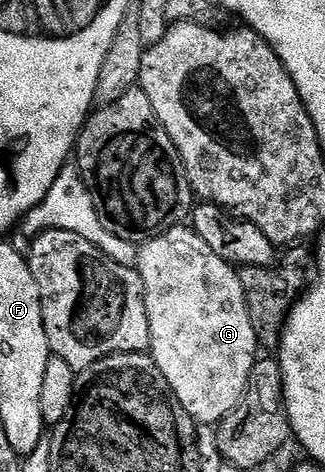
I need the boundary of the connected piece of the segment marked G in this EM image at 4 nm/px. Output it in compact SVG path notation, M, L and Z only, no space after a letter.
M176 227L170 233L162 233L161 236L153 237L151 240L144 241L138 246L137 272L143 279L143 302L147 308L149 331L151 332L149 355L157 363L161 375L165 375L173 395L181 403L181 407L185 407L187 414L200 426L218 426L224 417L228 417L239 406L241 399L246 395L247 384L257 360L255 352L260 352L261 349L259 337L256 335L253 327L253 319L247 306L247 300L244 297L241 279L236 266L231 265L225 259L221 259L221 255L217 255L217 251L213 251L213 247L209 247L209 243L205 243L205 239L201 239L195 234L194 229L190 227Z

